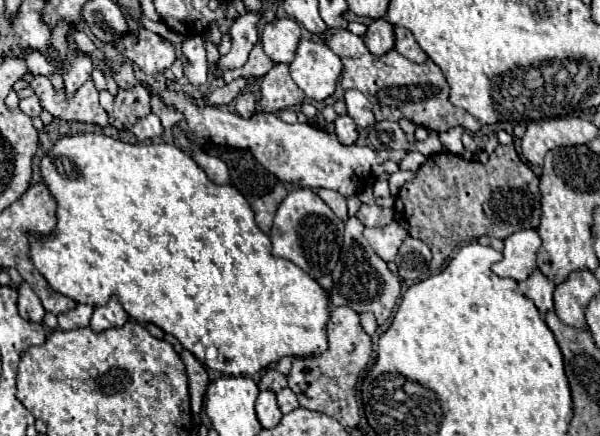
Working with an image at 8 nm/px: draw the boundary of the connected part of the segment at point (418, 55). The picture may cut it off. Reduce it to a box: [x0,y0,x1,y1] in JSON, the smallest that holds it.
[395,27,427,63]

